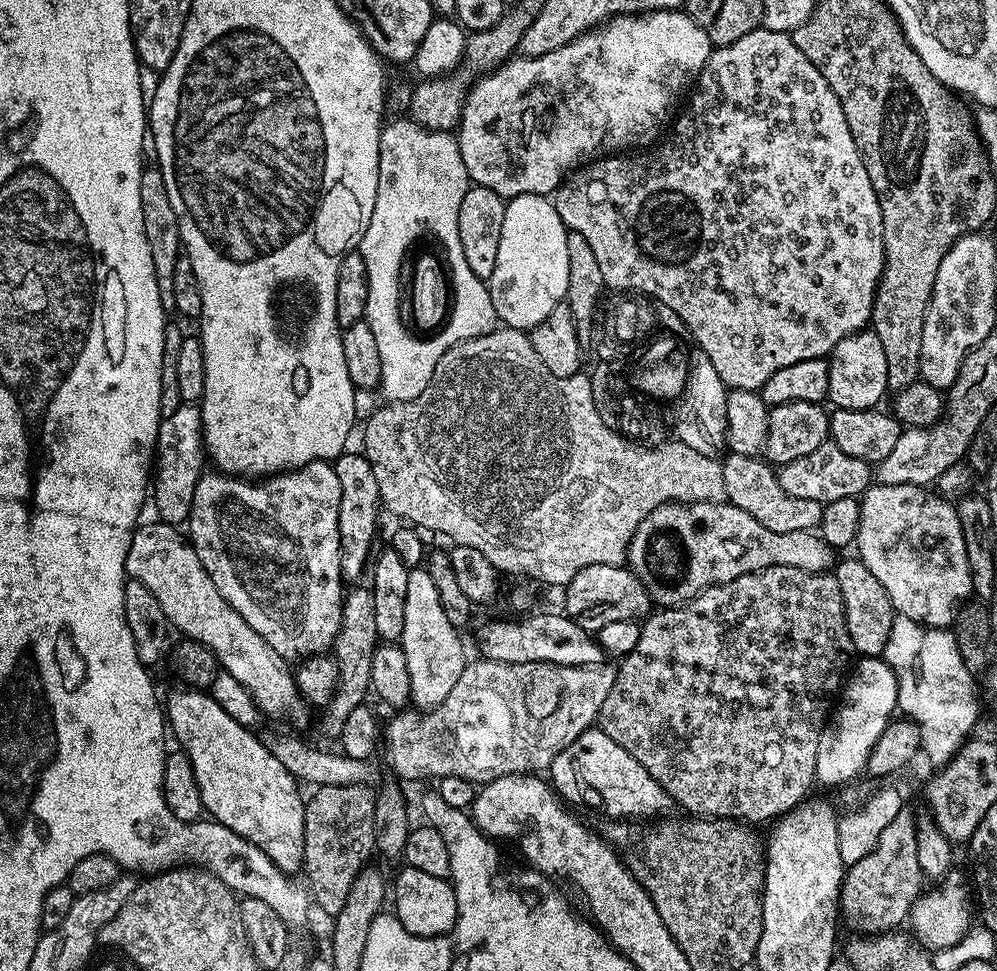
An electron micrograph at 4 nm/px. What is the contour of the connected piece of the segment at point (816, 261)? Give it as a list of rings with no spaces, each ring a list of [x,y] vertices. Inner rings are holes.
[[[761,26],[738,38],[738,42],[713,47],[706,66],[694,81],[690,100],[691,96],[692,108],[685,107],[675,117],[671,125],[673,136],[668,141],[665,139],[659,146],[635,154],[597,158],[577,168],[556,189],[554,203],[564,227],[569,232],[582,234],[594,250],[609,289],[633,288],[633,293],[643,294],[656,302],[661,300],[688,327],[689,334],[696,339],[695,347],[701,348],[710,358],[724,385],[729,389],[755,392],[763,388],[774,370],[794,366],[794,362],[827,357],[842,338],[869,327],[876,287],[884,269],[882,210],[870,174],[866,174],[866,166],[850,134],[850,126],[846,126],[842,102],[838,102],[826,78],[822,78],[818,66],[794,46],[789,33]]]

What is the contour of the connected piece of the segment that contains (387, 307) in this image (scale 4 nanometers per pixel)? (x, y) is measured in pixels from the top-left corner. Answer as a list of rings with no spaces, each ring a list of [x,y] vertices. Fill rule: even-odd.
[[[410,118],[410,126],[414,126],[414,127],[413,128],[396,128],[394,125],[392,125],[392,136],[380,136],[380,157],[384,160],[384,200],[379,200],[377,196],[374,198],[374,214],[372,215],[372,220],[366,226],[366,230],[364,231],[364,237],[360,239],[359,245],[358,245],[358,252],[360,251],[360,256],[362,259],[364,259],[364,280],[366,283],[368,283],[368,293],[366,293],[364,296],[364,312],[362,312],[362,319],[366,321],[366,323],[370,326],[370,330],[374,334],[375,342],[378,345],[378,354],[382,358],[382,378],[380,379],[380,387],[378,389],[378,392],[379,392],[379,395],[380,394],[384,395],[385,397],[383,399],[388,402],[403,402],[406,400],[411,400],[412,397],[416,396],[420,391],[422,391],[423,388],[426,387],[426,385],[428,385],[429,378],[434,374],[434,366],[438,366],[438,362],[442,358],[442,354],[446,354],[446,350],[450,350],[456,344],[461,344],[463,340],[469,340],[470,338],[478,338],[479,336],[485,336],[485,334],[487,334],[488,332],[495,332],[498,327],[496,311],[494,310],[494,302],[490,302],[490,294],[488,293],[488,285],[487,283],[485,283],[485,281],[480,280],[478,278],[478,274],[474,274],[474,270],[470,270],[470,266],[466,262],[466,254],[462,254],[462,238],[458,234],[458,206],[462,206],[462,198],[466,198],[466,194],[468,193],[468,189],[470,187],[470,181],[468,179],[468,171],[466,170],[466,166],[462,162],[462,154],[460,153],[459,139],[454,138],[452,132],[435,132],[434,130],[430,130],[429,128],[423,128],[421,124],[416,124],[411,118]],[[423,228],[425,228],[425,230],[428,231],[430,235],[436,236],[435,243],[439,245],[439,247],[443,248],[444,257],[448,259],[448,268],[452,271],[452,297],[450,300],[450,303],[452,305],[452,315],[448,317],[448,323],[445,324],[443,328],[431,333],[431,335],[429,335],[427,338],[416,338],[420,340],[412,340],[413,333],[410,331],[409,325],[405,323],[405,321],[404,321],[404,324],[405,324],[404,325],[403,322],[400,321],[399,314],[395,312],[396,295],[398,295],[399,292],[401,295],[401,292],[402,292],[402,268],[400,272],[400,263],[403,262],[404,255],[406,255],[408,252],[408,247],[410,247],[411,244],[415,242],[416,235],[418,235],[419,232],[423,230]]]

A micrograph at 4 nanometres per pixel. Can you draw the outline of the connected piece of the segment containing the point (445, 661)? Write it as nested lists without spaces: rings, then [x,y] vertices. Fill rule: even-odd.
[[[423,567],[411,569],[406,582],[406,626],[402,626],[400,640],[406,654],[406,670],[410,670],[411,703],[417,709],[428,710],[441,704],[454,690],[454,682],[462,674],[466,663],[461,633],[446,618],[442,610],[442,598],[438,598],[438,586]]]

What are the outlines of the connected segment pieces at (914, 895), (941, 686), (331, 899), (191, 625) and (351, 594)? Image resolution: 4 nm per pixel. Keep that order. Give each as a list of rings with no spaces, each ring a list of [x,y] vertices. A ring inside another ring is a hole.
[[[905,810],[882,830],[878,846],[862,862],[851,865],[844,873],[844,885],[840,887],[840,912],[848,924],[860,934],[879,934],[901,927],[909,919],[912,906],[922,895],[916,849],[916,820],[911,811]]]
[[[897,615],[896,621],[890,626],[890,642],[886,642],[886,650],[884,651],[882,658],[888,663],[890,670],[894,670],[894,674],[896,675],[896,681],[898,682],[898,698],[896,699],[896,702],[899,711],[903,713],[907,719],[912,720],[918,728],[918,734],[920,735],[919,751],[923,753],[923,755],[928,755],[929,762],[936,764],[935,766],[949,764],[956,756],[956,751],[968,741],[969,736],[973,735],[974,729],[978,724],[976,719],[980,716],[980,704],[976,701],[976,688],[978,692],[978,684],[974,679],[972,672],[966,670],[966,662],[962,658],[962,654],[958,654],[958,642],[956,641],[956,636],[947,628],[927,628],[924,624],[919,624],[916,620]]]
[[[351,784],[350,786],[326,786],[319,785],[313,792],[312,796],[308,796],[305,801],[304,808],[304,867],[303,873],[306,874],[308,880],[306,879],[309,893],[313,903],[316,903],[326,912],[329,916],[335,916],[342,910],[343,903],[346,902],[346,896],[350,892],[350,886],[353,884],[354,878],[357,874],[367,865],[367,860],[371,854],[375,851],[376,842],[376,828],[375,828],[375,818],[374,818],[374,808],[375,808],[375,793],[369,785],[365,784]]]
[[[163,522],[155,523],[141,523],[133,532],[124,563],[125,573],[133,580],[140,580],[142,586],[146,586],[146,590],[150,590],[154,598],[158,598],[162,614],[166,614],[169,625],[175,631],[177,628],[178,631],[185,632],[189,641],[200,641],[206,645],[216,656],[219,667],[234,674],[234,678],[238,678],[238,682],[242,682],[242,686],[250,690],[254,702],[265,717],[298,715],[306,707],[306,700],[300,695],[289,661],[278,654],[278,650],[274,650],[274,646],[270,646],[270,642],[266,642],[266,638],[262,638],[262,634],[258,634],[258,630],[254,630],[254,626],[250,626],[250,622],[246,622],[246,618],[242,618],[242,614],[238,614],[238,610],[234,610],[234,606],[230,606],[226,598],[222,598],[222,594],[218,594],[218,586],[214,586],[210,574],[206,574],[206,566],[202,566],[198,554],[182,535],[181,529]]]
[[[360,582],[347,589],[344,598],[342,626],[336,635],[334,657],[338,666],[338,682],[336,692],[328,704],[323,705],[320,716],[320,732],[324,736],[339,738],[346,717],[354,710],[354,706],[365,703],[369,695],[372,679],[370,666],[374,662],[374,650],[378,646],[380,635],[374,623],[374,594],[371,583]]]

